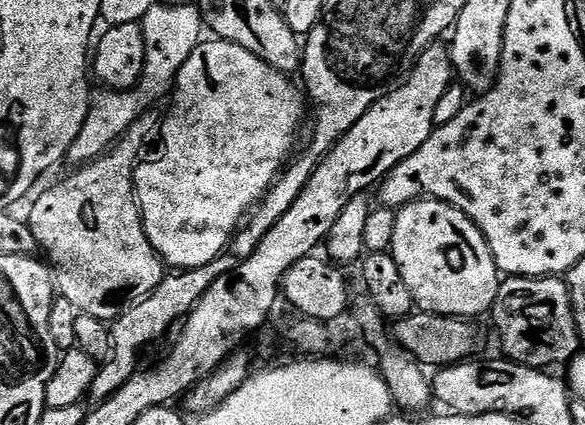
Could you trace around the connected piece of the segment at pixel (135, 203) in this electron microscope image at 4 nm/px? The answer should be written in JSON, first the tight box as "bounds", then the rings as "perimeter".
{"bounds":[27,111,166,323],"perimeter":[[[156,111],[147,112],[104,156],[77,168],[73,177],[46,190],[37,199],[32,217],[27,218],[39,248],[48,252],[47,260],[58,270],[59,292],[70,299],[70,303],[74,303],[77,311],[97,317],[105,323],[115,321],[130,306],[148,297],[164,282],[166,276],[165,262],[152,246],[144,229],[144,215],[140,212],[140,199],[136,196],[136,169],[142,164],[143,153],[155,141],[157,144],[161,133],[162,117]]]}

